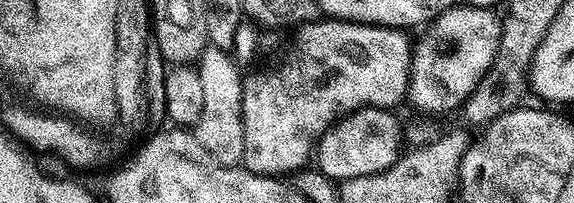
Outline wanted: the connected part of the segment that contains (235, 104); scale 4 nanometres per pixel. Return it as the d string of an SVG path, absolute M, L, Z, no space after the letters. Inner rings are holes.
M206 46L195 67L203 85L203 110L195 135L203 150L225 168L235 168L243 158L243 72L224 48ZM241 71L241 72L240 72Z

